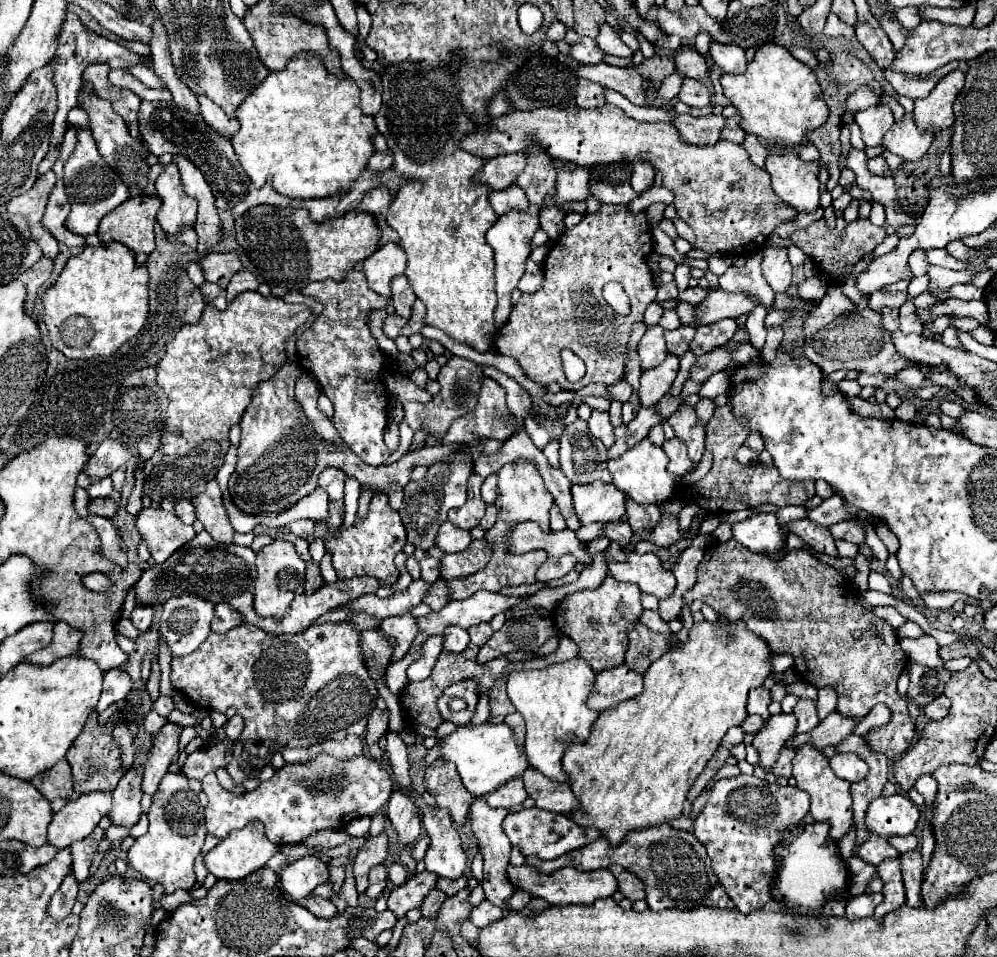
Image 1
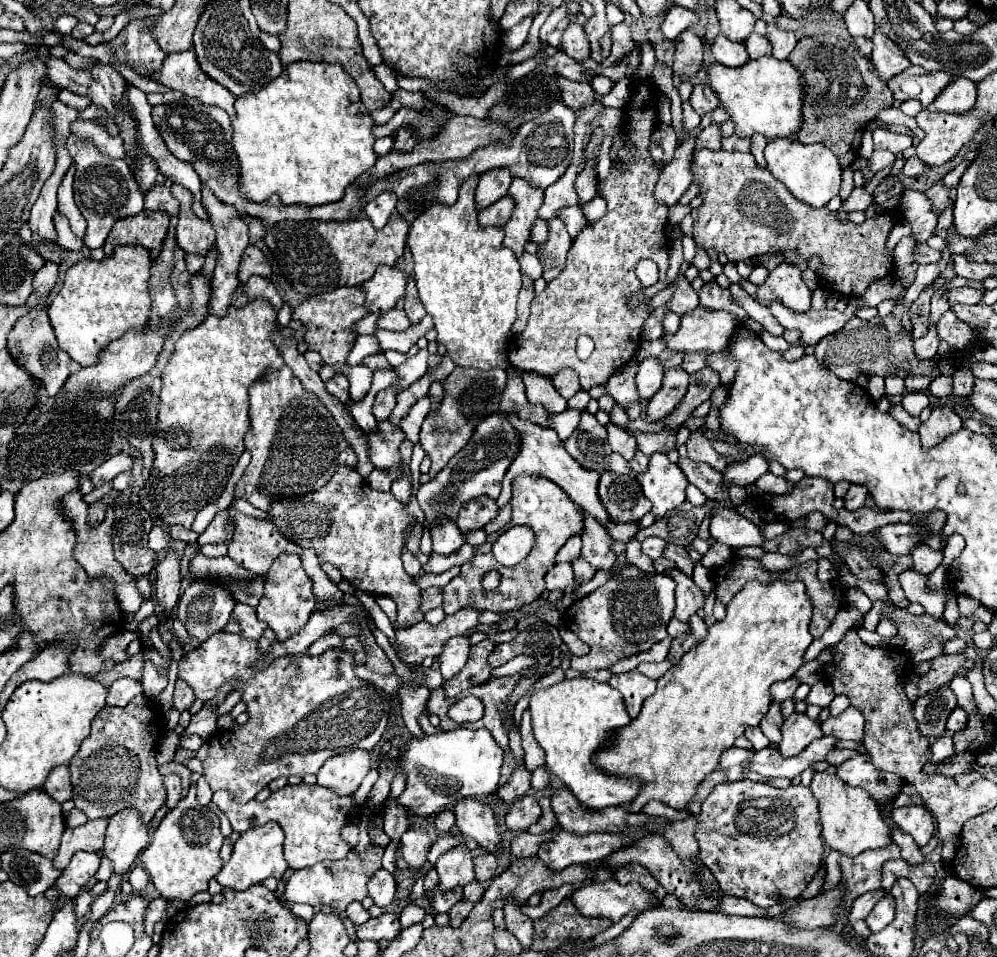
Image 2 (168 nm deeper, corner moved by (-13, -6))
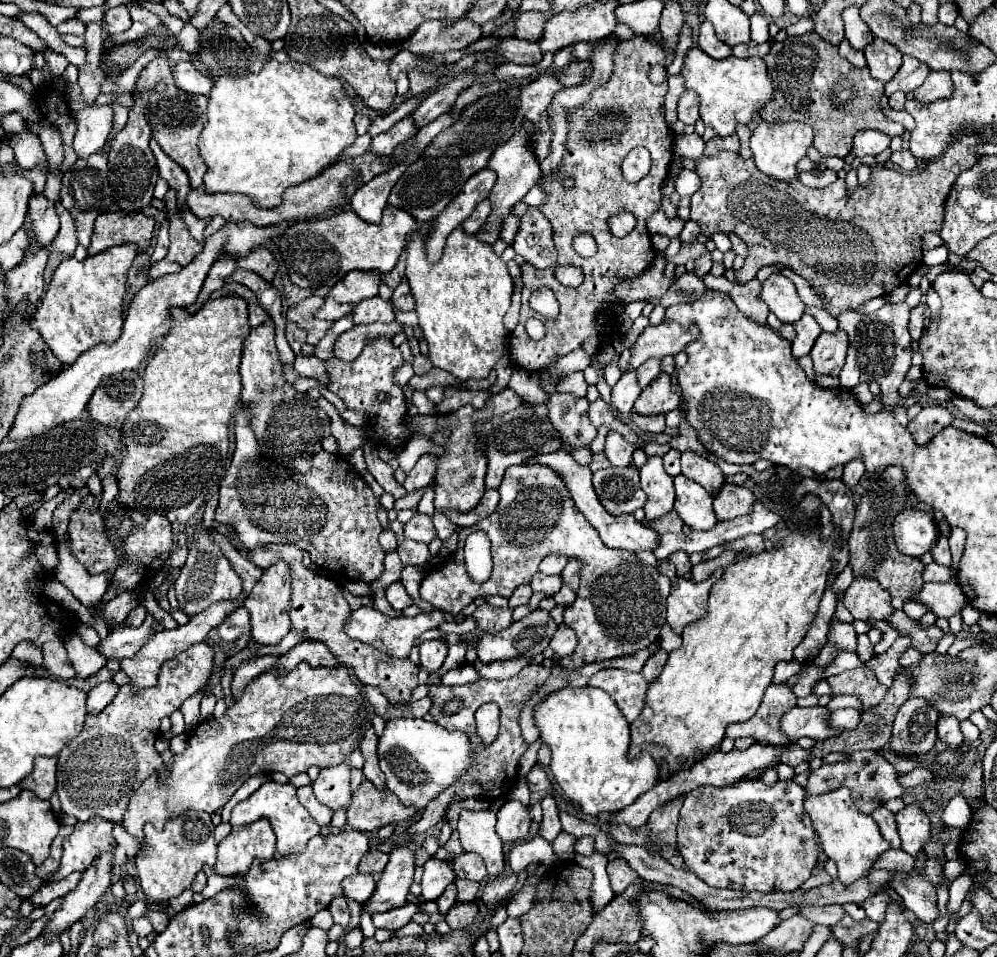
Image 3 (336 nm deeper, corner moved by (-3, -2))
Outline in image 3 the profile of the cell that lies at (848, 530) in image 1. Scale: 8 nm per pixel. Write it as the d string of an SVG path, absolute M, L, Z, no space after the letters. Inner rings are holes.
M905 509L895 519L895 543L903 555L921 557L931 551L939 539L939 527L935 523L933 513Z

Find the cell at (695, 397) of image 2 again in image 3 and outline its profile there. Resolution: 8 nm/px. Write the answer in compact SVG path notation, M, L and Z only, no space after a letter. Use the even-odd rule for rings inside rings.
M631 413L631 423L635 429L641 429L645 433L663 433L665 431L665 419L663 417L643 417L637 413Z

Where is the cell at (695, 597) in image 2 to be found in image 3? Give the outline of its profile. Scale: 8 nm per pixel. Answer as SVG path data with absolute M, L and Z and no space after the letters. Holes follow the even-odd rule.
M723 567L718 568L707 581L701 583L695 583L691 579L679 579L679 583L671 589L671 595L667 597L667 623L677 635L681 635L687 623L703 617L709 589L717 578L721 577L721 573Z

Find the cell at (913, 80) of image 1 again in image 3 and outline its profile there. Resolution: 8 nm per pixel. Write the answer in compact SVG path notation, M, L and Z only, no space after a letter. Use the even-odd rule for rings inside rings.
M905 55L901 69L899 69L897 75L885 85L885 93L891 95L891 93L895 93L895 91L905 91L905 93L907 93L907 91L913 91L913 89L917 89L919 85L923 85L923 81L925 81L925 77L929 75L929 71L931 71L931 69L929 69L927 65L923 65L921 61Z

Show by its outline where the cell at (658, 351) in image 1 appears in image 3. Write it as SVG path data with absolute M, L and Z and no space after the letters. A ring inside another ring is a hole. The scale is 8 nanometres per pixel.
M623 373L623 377L617 381L617 385L611 391L611 401L613 407L619 415L631 413L635 399L639 397L641 389L639 385L635 385L635 373Z

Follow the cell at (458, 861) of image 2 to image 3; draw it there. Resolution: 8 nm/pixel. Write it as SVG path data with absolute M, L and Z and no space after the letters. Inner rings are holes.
M431 857L427 863L425 863L425 873L423 873L423 897L425 901L435 901L445 889L449 883L453 883L455 875L451 871L451 867L447 865L447 861L439 861L435 857Z

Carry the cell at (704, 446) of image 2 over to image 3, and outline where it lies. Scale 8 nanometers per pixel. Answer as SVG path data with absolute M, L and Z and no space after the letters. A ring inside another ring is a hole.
M685 451L681 455L681 473L687 479L705 487L711 497L715 497L725 483L725 475L721 473L721 469L715 463L711 463L709 459L705 459L693 451Z

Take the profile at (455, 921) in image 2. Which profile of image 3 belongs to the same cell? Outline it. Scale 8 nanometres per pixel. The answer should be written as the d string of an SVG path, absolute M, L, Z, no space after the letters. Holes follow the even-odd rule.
M463 903L463 905L455 905L455 907L445 915L445 921L447 921L453 929L461 929L461 927L471 927L475 917L477 917L477 905L475 905L475 903Z

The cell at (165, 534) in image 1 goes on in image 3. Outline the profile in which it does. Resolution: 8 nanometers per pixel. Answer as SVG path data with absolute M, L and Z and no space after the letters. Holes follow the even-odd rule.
M147 615L145 623L133 631L129 631L129 625L123 625L123 627L117 627L113 629L107 639L103 639L99 645L97 645L97 651L105 657L105 659L117 659L117 661L123 661L123 659L129 659L133 657L143 641L147 641L147 637L151 637L151 623L155 619L151 615Z

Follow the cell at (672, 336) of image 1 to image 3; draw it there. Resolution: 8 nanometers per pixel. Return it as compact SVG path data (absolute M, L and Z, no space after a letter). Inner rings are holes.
M651 359L651 361L645 361L645 363L637 369L637 383L639 383L641 389L645 389L645 387L661 373L659 363L661 363L659 359Z

